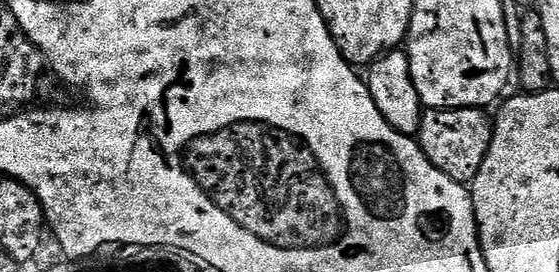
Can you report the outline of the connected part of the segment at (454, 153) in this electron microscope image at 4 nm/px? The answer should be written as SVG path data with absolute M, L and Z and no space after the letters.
M479 108L470 110L427 110L424 113L417 141L425 152L427 159L445 176L455 182L470 184L474 182L477 172L481 172L481 164L485 164L485 156L491 147L495 135L492 119L486 118Z

